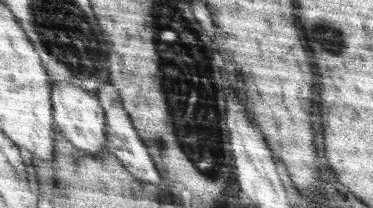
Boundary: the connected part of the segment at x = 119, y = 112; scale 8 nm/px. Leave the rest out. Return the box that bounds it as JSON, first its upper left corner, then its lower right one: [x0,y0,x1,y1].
[98,85,161,183]

